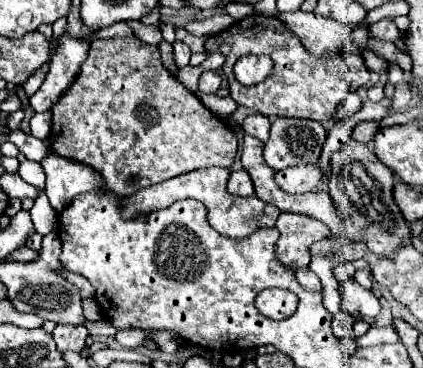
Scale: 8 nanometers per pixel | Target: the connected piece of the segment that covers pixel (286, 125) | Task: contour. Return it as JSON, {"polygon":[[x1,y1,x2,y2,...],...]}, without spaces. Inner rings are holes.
{"polygon":[[275,118,271,124,269,140,265,142,265,152,263,152,265,162,273,170,283,170,299,164,315,164,317,158,321,156,325,138,327,138,327,130,323,128,321,122,305,120,305,118]]}

